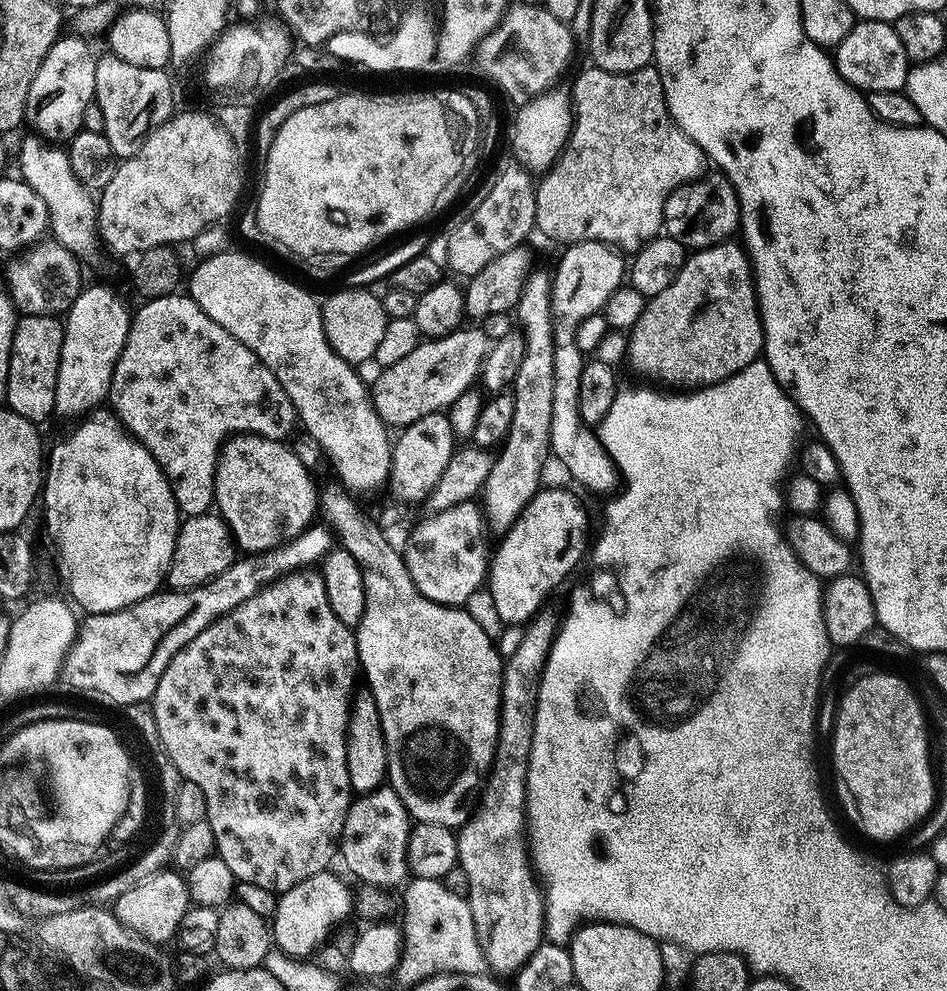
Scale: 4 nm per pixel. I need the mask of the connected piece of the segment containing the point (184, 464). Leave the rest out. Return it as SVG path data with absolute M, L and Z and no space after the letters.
M173 294L163 296L162 298L154 298L153 300L144 300L136 314L134 312L128 325L128 337L124 343L124 347L128 349L128 352L122 349L119 358L116 359L116 365L112 371L112 384L108 387L107 399L110 401L110 404L112 400L112 405L110 405L111 411L115 413L120 423L123 424L125 429L127 429L135 439L139 440L140 443L143 444L144 449L156 459L157 466L164 471L168 485L172 488L177 508L180 509L185 517L190 517L203 516L213 507L216 461L225 438L229 434L256 433L259 436L265 436L272 440L280 440L286 437L284 435L291 430L292 420L294 424L294 409L288 400L288 396L284 393L284 388L278 382L276 375L242 342L238 342L238 338L234 338L222 326L218 326L218 322L210 319L210 317L194 303L191 295L180 295L181 294Z

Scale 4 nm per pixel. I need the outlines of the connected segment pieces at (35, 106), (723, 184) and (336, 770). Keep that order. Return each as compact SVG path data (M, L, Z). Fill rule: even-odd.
M57 39L40 61L38 70L30 82L30 90L24 107L24 118L35 135L45 142L67 142L84 128L86 106L94 103L97 57L88 49L89 42Z
M705 174L690 184L683 184L682 187L674 189L668 196L668 201L664 207L663 231L675 240L682 241L684 245L692 250L710 248L713 244L725 243L731 237L728 235L732 231L735 233L740 226L740 203L736 197L734 186L722 174L715 175Z
M297 570L283 575L265 587L246 602L242 602L222 616L205 623L200 631L193 635L189 644L182 651L172 656L170 666L162 674L156 691L150 701L154 718L158 722L158 734L162 738L162 746L174 766L180 771L184 780L194 782L206 794L207 822L210 830L214 830L216 852L226 866L235 874L237 881L252 883L266 890L282 894L298 882L310 878L314 874L325 871L332 860L332 852L337 851L340 832L344 829L344 819L350 803L350 785L348 768L344 765L344 745L348 730L349 697L335 692L326 685L316 685L315 676L320 668L316 664L353 664L357 663L356 633L349 625L344 624L332 612L328 595L324 589L324 577L319 571Z

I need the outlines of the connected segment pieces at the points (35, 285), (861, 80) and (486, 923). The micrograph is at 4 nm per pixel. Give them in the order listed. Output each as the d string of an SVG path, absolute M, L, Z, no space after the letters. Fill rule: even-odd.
M52 242L52 245L43 244L41 243L28 251L21 250L19 246L12 244L12 255L7 257L8 265L4 268L6 275L16 279L16 285L11 285L10 288L10 295L15 307L21 313L33 316L63 313L72 307L72 301L82 291L82 283L80 284L81 265L76 257L72 256L69 250L59 242ZM52 275L56 275L57 300L48 300L48 292L44 289L44 276Z
M860 20L853 24L850 34L846 34L834 49L834 63L842 78L865 94L882 90L901 91L910 67L910 59L902 42L898 42L895 27L886 20Z
M512 768L512 780L508 780L508 776L500 776L500 780L496 780L496 784L486 784L483 791L484 808L478 809L474 814L472 812L463 821L462 859L458 866L464 871L470 882L470 890L466 899L473 914L477 942L480 943L487 967L493 973L510 972L510 974L516 974L524 963L536 953L536 949L540 947L546 936L544 931L544 898L534 879L534 872L530 867L530 856L526 851L524 837L526 802L516 800L516 792L520 792L520 772L516 772L516 768Z

